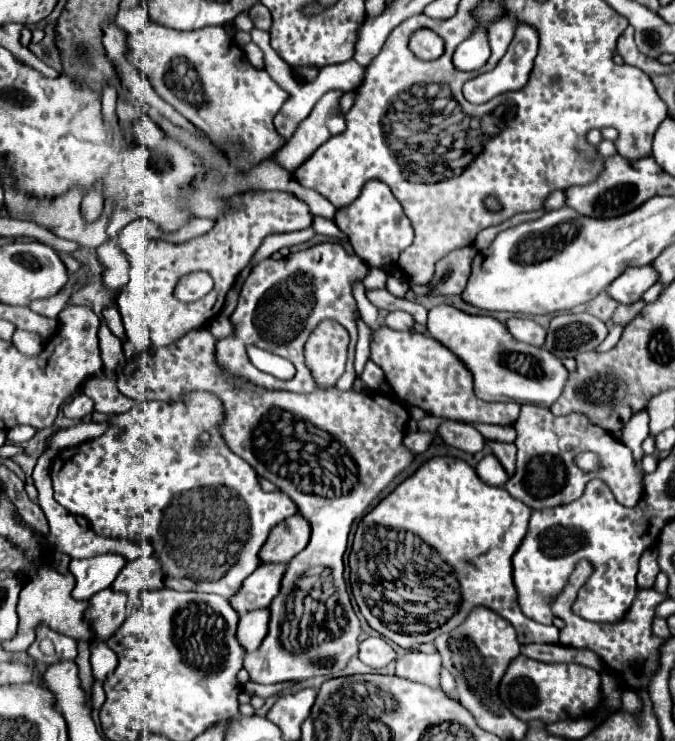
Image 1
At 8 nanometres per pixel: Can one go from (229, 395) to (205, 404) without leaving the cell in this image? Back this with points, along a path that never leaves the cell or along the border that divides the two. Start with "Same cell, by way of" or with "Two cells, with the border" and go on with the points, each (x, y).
Two cells, with the border (137, 403), (158, 401), (158, 403), (174, 404), (182, 402), (188, 393), (196, 391), (211, 393), (217, 396), (222, 404), (222, 420), (218, 423)

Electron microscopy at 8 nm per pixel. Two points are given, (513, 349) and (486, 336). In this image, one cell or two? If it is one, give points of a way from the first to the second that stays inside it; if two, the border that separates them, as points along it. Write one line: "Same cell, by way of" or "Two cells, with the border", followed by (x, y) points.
Same cell, by way of (500, 337)

